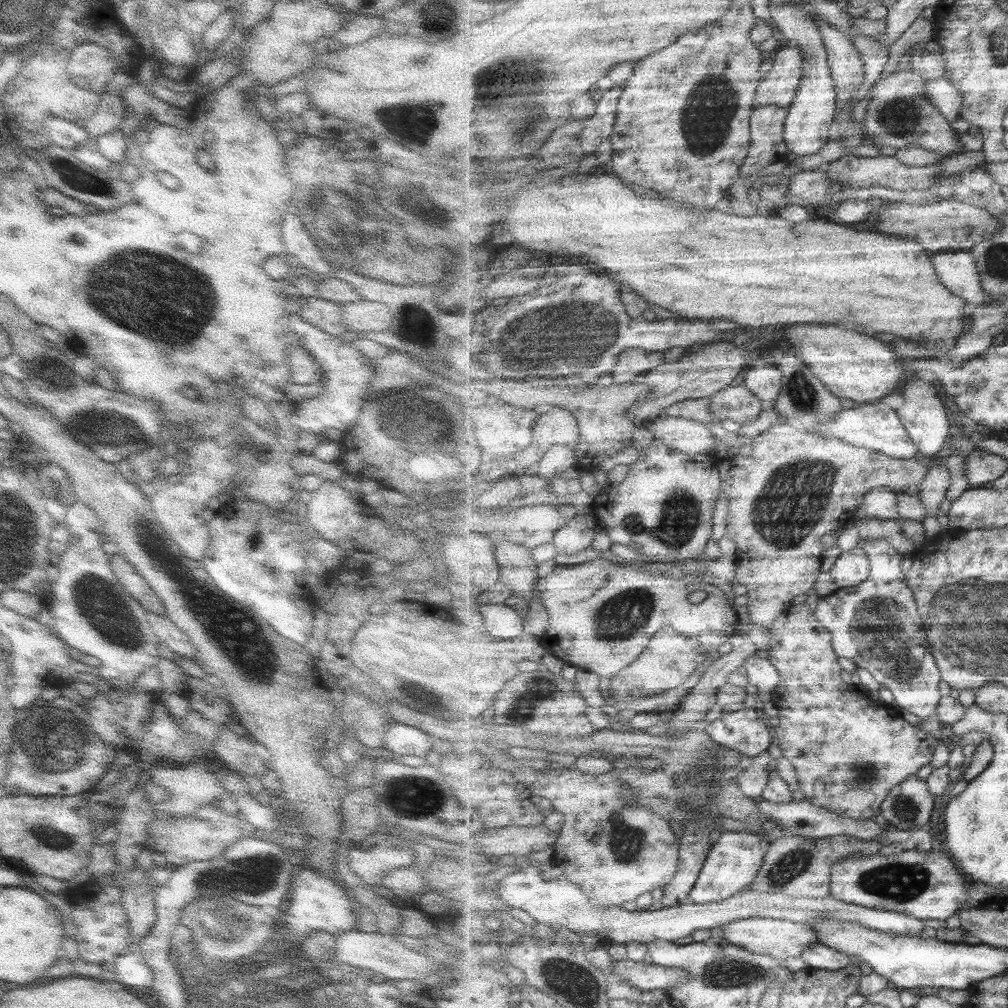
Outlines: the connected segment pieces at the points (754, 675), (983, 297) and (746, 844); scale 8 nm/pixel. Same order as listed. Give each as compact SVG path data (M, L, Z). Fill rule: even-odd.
M753 656L745 662L749 672L749 682L757 686L758 696L762 702L775 701L774 695L780 684L780 675L768 658Z
M939 251L934 254L932 259L937 274L953 294L963 298L970 309L988 306L989 294L983 289L976 258L970 251Z
M721 832L712 844L696 885L689 894L689 901L695 904L709 904L731 898L749 888L764 865L766 842L753 832Z

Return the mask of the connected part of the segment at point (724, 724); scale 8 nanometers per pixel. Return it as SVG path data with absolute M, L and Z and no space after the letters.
M742 709L724 714L709 723L705 730L718 745L742 752L752 759L767 752L775 741L769 732L770 725L759 719L759 710Z

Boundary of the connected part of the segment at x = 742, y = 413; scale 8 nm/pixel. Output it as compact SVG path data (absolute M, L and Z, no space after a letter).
M731 384L712 396L711 410L720 420L751 424L760 417L766 404L743 384Z

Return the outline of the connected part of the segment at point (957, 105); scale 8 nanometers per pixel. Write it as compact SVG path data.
M939 77L925 83L924 96L945 115L949 122L961 119L962 94L948 78Z

